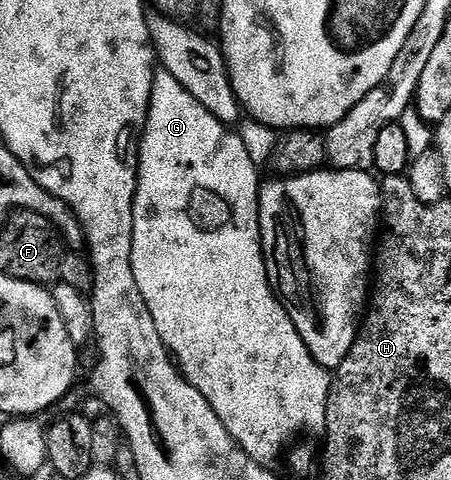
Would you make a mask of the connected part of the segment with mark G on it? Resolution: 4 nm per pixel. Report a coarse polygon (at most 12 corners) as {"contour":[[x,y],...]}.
{"contour":[[151,98],[132,273],[239,445],[321,424],[332,375],[266,272],[258,167]]}

